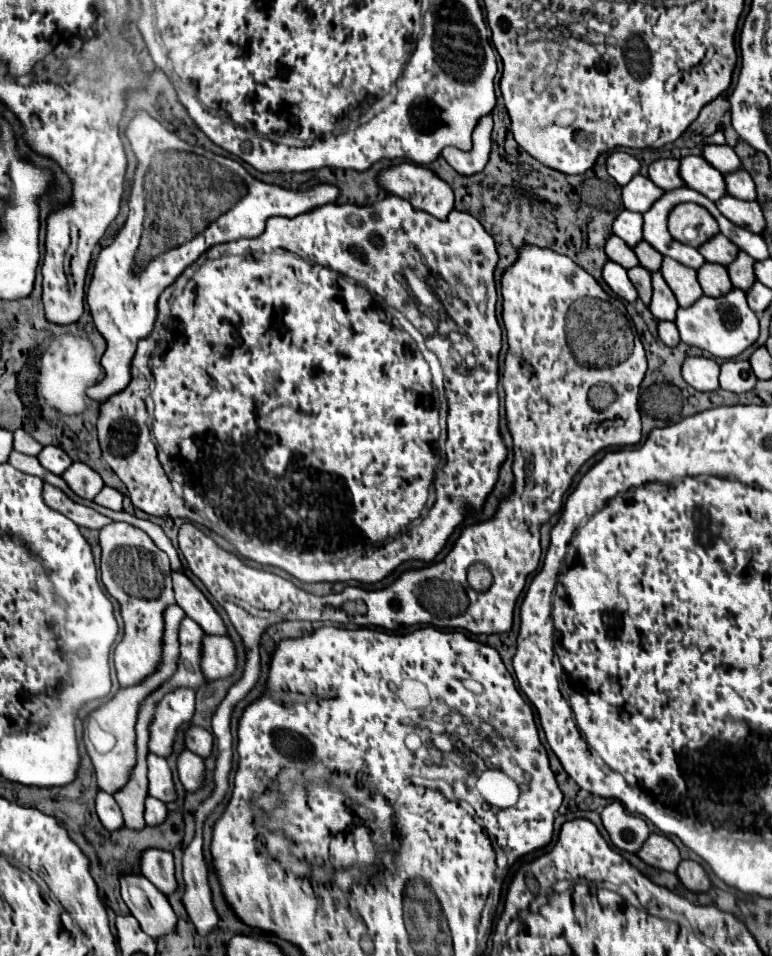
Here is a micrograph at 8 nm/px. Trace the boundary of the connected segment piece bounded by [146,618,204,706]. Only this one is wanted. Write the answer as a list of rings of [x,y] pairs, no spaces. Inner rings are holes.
[[[184,618],[180,622],[178,668],[170,676],[170,680],[166,680],[162,686],[158,686],[152,694],[146,696],[152,700],[152,706],[156,706],[156,700],[160,700],[160,696],[164,696],[168,688],[176,688],[176,684],[188,684],[188,688],[198,688],[200,684],[204,684],[204,676],[200,672],[200,636],[204,636],[204,630],[192,624],[192,620]]]

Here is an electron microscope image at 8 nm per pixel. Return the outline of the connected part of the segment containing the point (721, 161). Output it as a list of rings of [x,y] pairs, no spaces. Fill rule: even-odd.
[[[704,144],[702,146],[702,158],[714,166],[718,172],[734,172],[736,168],[740,168],[740,160],[736,156],[736,152],[732,148],[724,146],[716,146],[716,144]]]

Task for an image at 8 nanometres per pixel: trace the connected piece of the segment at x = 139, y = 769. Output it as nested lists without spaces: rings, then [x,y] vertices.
[[[140,706],[138,708],[138,718],[136,718],[136,766],[130,774],[130,780],[114,792],[114,800],[118,802],[122,816],[124,816],[124,826],[132,830],[144,828],[144,798],[148,796],[148,780],[146,780],[146,760],[144,756],[148,754],[148,732],[144,730],[152,718],[152,708]]]

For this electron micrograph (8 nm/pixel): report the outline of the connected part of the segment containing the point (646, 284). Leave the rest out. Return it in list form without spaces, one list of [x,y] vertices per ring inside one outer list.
[[[630,268],[628,270],[628,278],[632,280],[632,284],[638,290],[638,298],[648,306],[648,300],[652,298],[652,284],[650,284],[650,272],[646,268]]]

